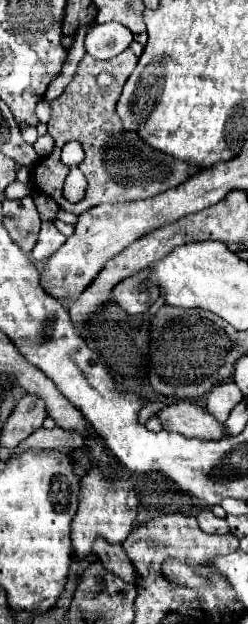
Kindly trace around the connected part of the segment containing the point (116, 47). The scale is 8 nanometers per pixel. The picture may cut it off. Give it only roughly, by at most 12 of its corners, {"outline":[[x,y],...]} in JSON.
{"outline":[[119,23],[93,25],[85,49],[95,59],[125,51],[133,33]]}

